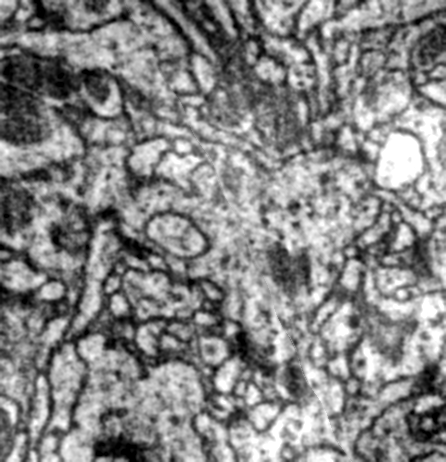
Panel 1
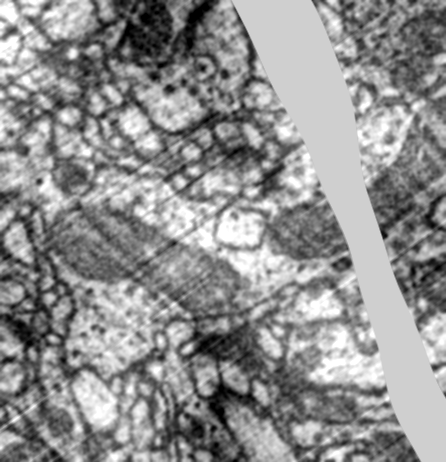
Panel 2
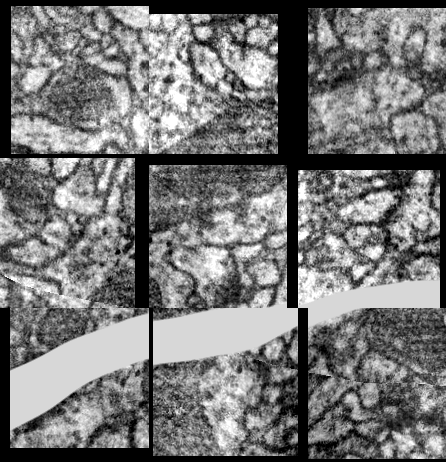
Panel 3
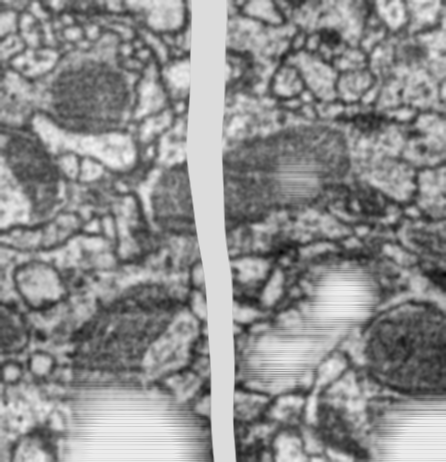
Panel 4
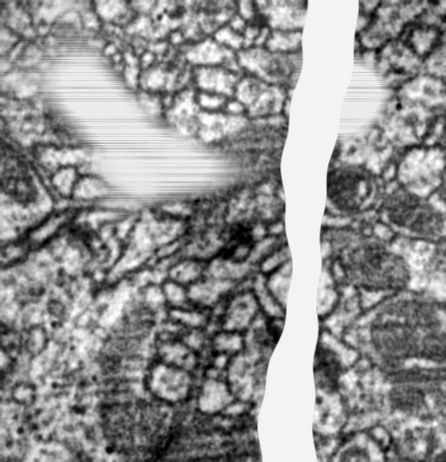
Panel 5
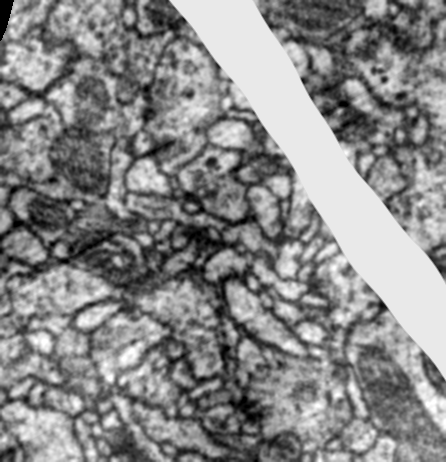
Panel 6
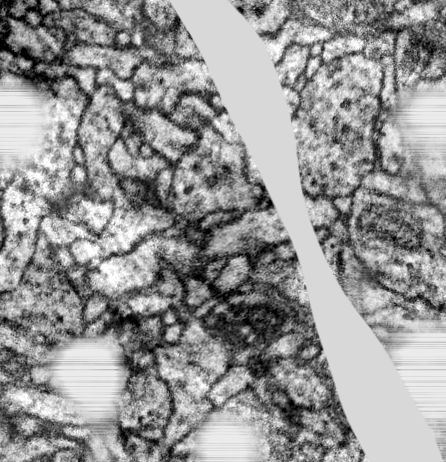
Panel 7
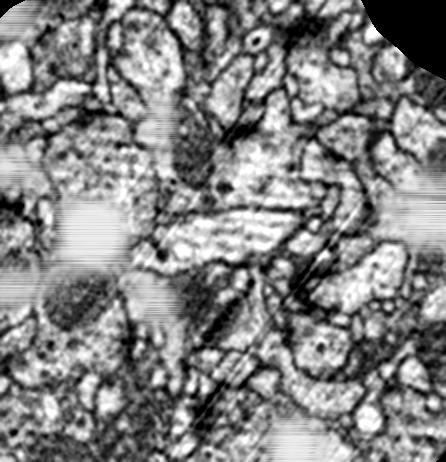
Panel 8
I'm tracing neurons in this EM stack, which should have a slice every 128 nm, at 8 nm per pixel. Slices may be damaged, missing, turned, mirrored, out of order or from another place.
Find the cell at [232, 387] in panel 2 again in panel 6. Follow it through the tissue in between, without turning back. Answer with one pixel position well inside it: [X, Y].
[288, 312]

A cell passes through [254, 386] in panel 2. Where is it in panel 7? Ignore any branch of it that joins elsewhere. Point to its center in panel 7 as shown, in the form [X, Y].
[66, 260]

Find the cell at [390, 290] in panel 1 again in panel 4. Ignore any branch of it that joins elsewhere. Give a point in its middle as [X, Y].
[351, 59]

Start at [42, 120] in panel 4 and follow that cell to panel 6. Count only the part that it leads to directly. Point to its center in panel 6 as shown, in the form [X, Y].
[246, 308]

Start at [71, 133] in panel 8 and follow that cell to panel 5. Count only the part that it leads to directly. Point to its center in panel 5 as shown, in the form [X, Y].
[257, 373]

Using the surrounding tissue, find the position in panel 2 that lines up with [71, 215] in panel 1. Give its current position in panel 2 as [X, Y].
[386, 162]

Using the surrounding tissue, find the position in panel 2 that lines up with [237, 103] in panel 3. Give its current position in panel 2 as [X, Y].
[66, 277]

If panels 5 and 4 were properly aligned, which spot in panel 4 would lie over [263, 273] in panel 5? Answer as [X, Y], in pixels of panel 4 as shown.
[295, 279]

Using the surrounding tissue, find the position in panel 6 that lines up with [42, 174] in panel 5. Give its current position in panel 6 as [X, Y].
[342, 345]

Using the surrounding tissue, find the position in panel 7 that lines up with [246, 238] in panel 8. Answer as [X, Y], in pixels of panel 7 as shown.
[165, 266]

